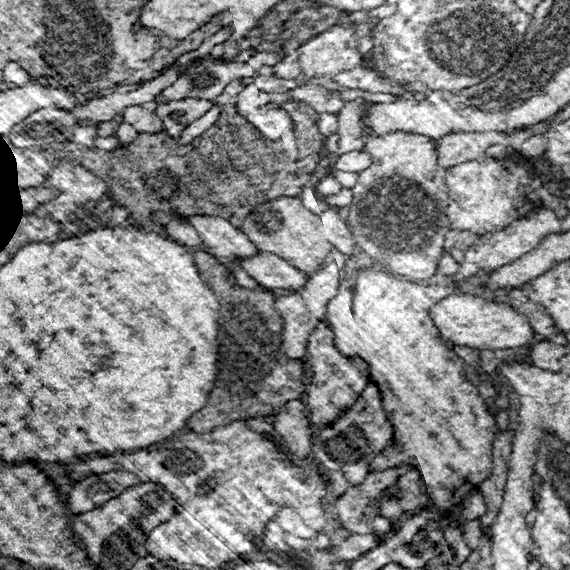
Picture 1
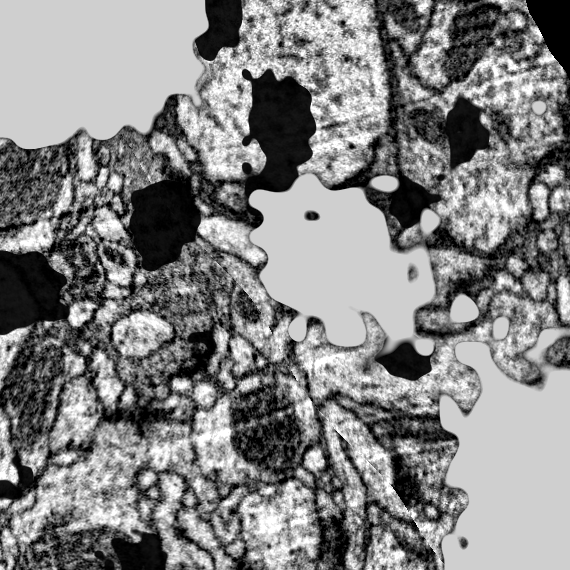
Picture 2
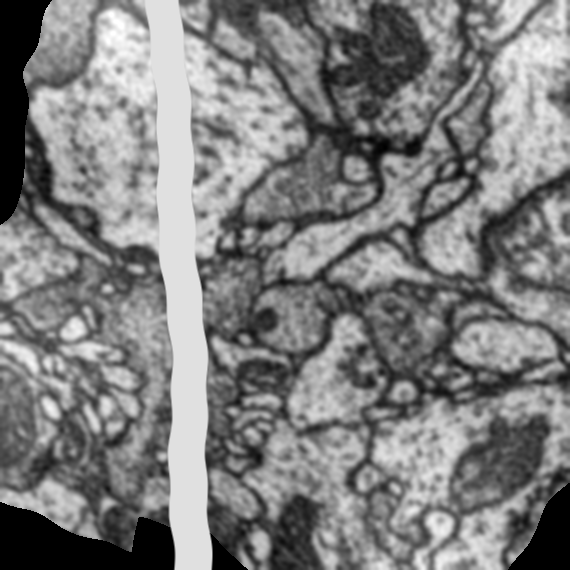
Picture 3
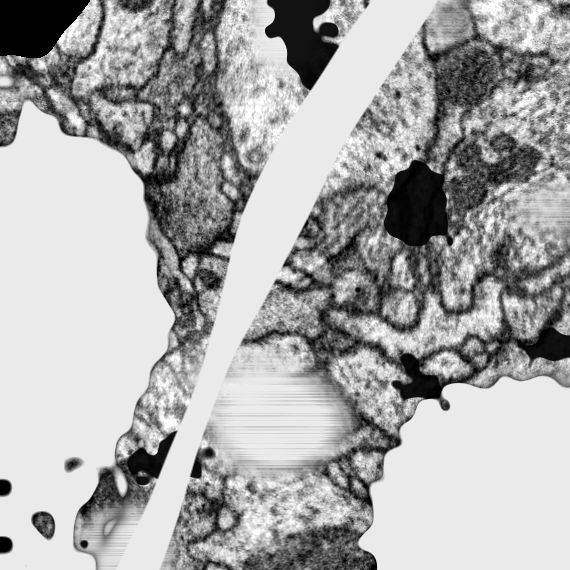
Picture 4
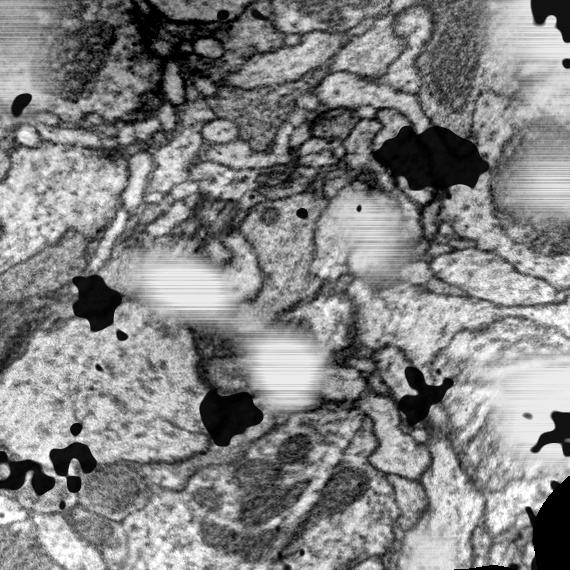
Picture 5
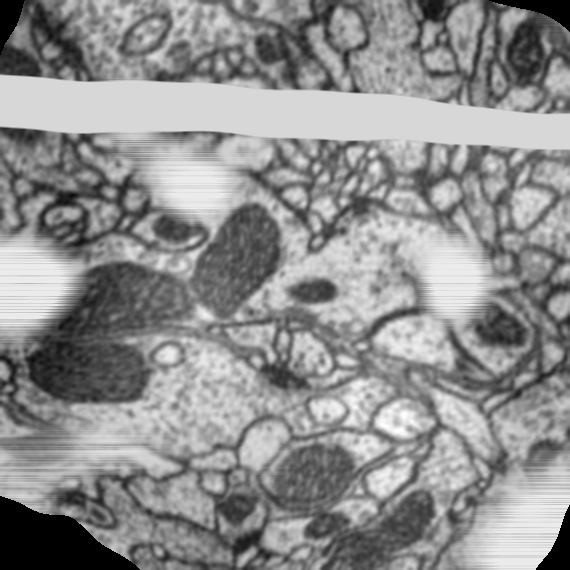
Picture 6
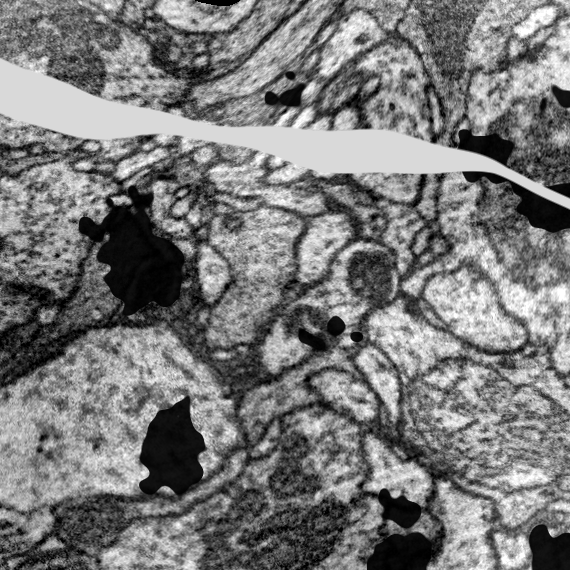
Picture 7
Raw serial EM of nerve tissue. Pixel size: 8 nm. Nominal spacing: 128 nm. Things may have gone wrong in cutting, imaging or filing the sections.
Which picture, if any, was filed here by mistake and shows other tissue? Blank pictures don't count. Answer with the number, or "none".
6

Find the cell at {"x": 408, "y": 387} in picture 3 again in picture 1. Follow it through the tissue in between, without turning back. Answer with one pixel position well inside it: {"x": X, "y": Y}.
{"x": 447, "y": 266}

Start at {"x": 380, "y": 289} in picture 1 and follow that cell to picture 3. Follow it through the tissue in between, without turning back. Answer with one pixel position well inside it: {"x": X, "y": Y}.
{"x": 528, "y": 139}

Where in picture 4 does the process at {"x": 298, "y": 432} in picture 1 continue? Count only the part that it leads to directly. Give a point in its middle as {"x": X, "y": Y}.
{"x": 402, "y": 269}

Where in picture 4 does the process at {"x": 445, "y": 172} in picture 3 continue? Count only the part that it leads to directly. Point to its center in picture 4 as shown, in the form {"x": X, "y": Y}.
{"x": 470, "y": 346}

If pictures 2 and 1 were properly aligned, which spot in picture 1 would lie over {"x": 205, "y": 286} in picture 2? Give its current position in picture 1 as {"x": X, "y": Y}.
{"x": 237, "y": 186}

